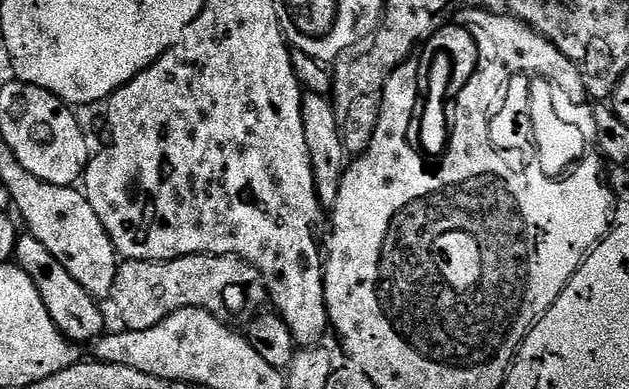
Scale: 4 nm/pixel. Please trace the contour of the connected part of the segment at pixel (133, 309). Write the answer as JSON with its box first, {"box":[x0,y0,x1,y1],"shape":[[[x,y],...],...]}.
{"box":[111,254,246,328],"shape":[[[191,254],[169,262],[124,260],[115,267],[115,271],[111,297],[116,300],[116,310],[128,328],[143,327],[146,322],[144,318],[149,318],[149,323],[157,323],[176,310],[188,307],[203,307],[216,315],[220,311],[220,294],[224,294],[224,282],[246,278],[237,259],[215,254]]]}

